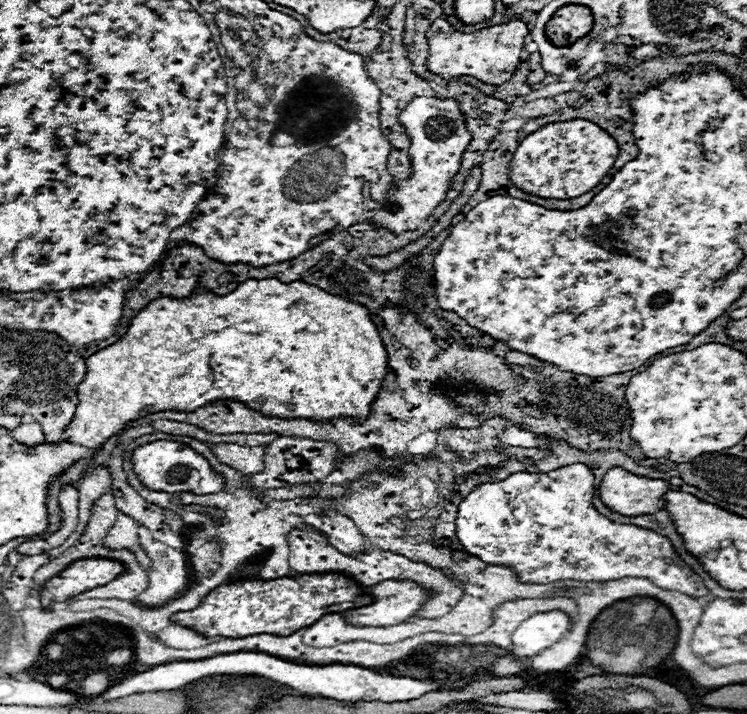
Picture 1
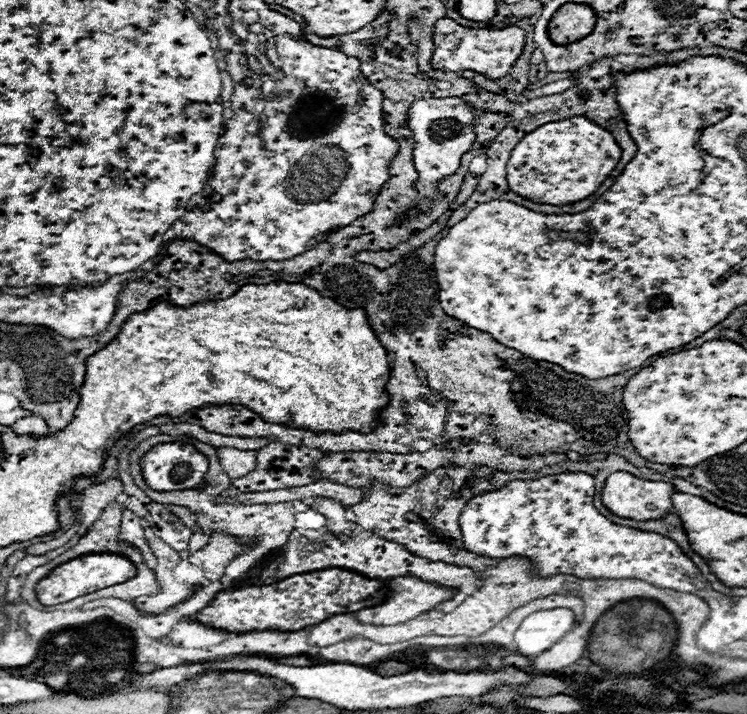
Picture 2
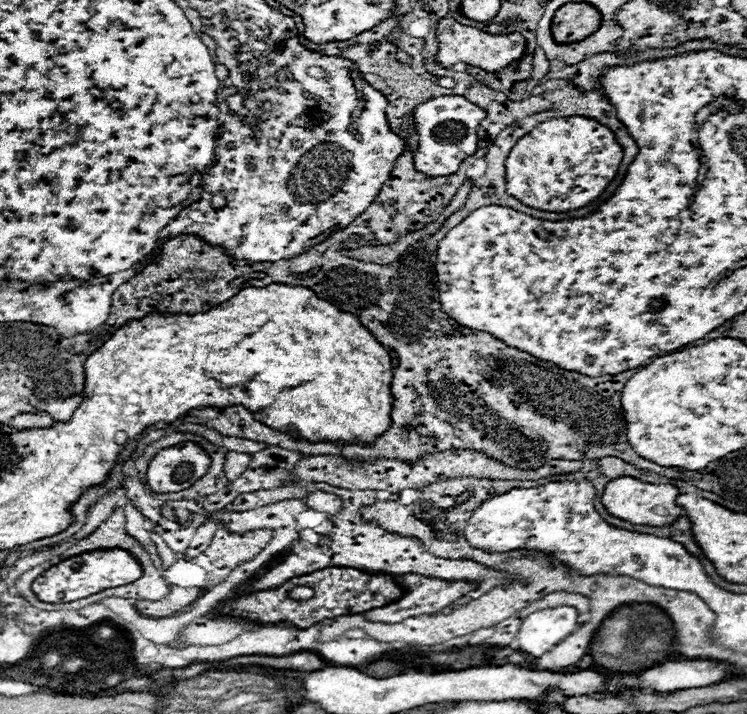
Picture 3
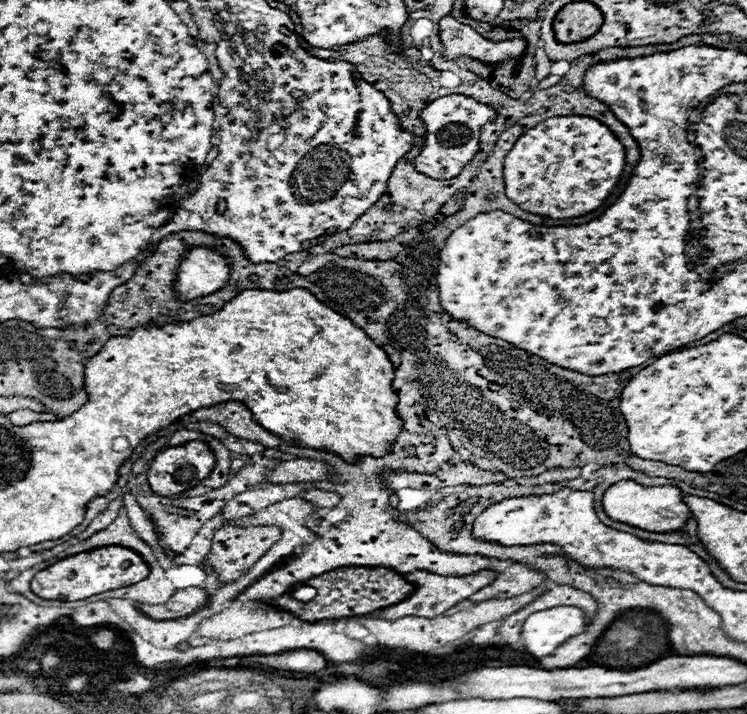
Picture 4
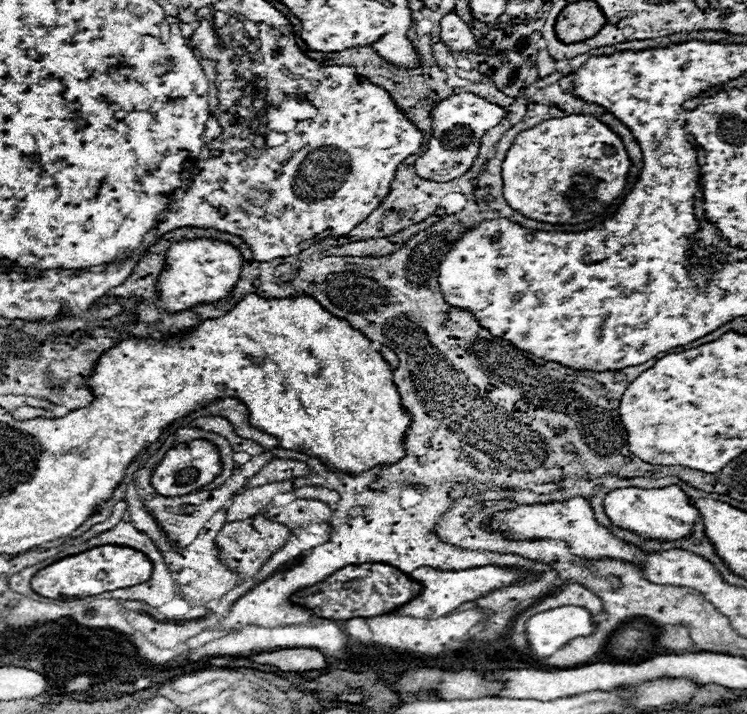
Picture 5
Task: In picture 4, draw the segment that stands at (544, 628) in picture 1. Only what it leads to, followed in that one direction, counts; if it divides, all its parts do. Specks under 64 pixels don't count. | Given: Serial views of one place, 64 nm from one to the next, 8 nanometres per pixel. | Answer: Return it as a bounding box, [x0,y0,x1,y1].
[522,606,588,658]

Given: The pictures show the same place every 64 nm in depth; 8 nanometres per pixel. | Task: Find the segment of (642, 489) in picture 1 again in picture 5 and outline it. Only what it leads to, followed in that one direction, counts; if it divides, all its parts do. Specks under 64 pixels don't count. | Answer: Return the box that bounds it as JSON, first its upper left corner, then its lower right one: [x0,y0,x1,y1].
[604,486,700,542]

